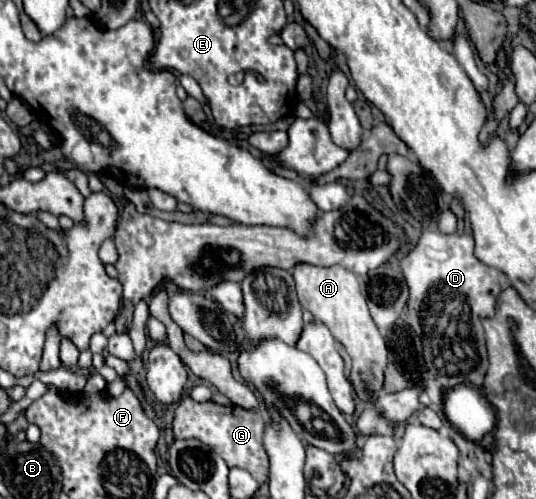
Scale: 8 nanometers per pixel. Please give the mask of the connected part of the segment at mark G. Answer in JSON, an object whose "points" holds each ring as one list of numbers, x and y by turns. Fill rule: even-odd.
{"points":[[186,397,176,409,172,429,176,439,198,439,210,445,226,461,228,467,246,469,258,483,266,483,269,459,263,447,263,436,267,418,267,411,262,407,246,411,234,405,216,405,212,401,196,403]]}

